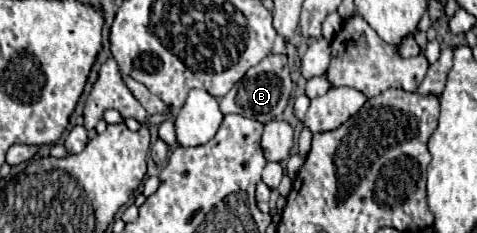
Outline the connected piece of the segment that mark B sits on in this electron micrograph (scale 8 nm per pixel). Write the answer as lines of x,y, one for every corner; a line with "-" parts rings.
269,54
267,58
263,58
257,66
253,66
239,82
237,86
233,86
221,100
221,112
223,114
243,114
249,118
257,118
259,122
267,124
269,120
281,116
281,112
285,110
289,96
291,96
293,84
291,84
291,76
289,76
289,66
287,66
287,56
273,56

